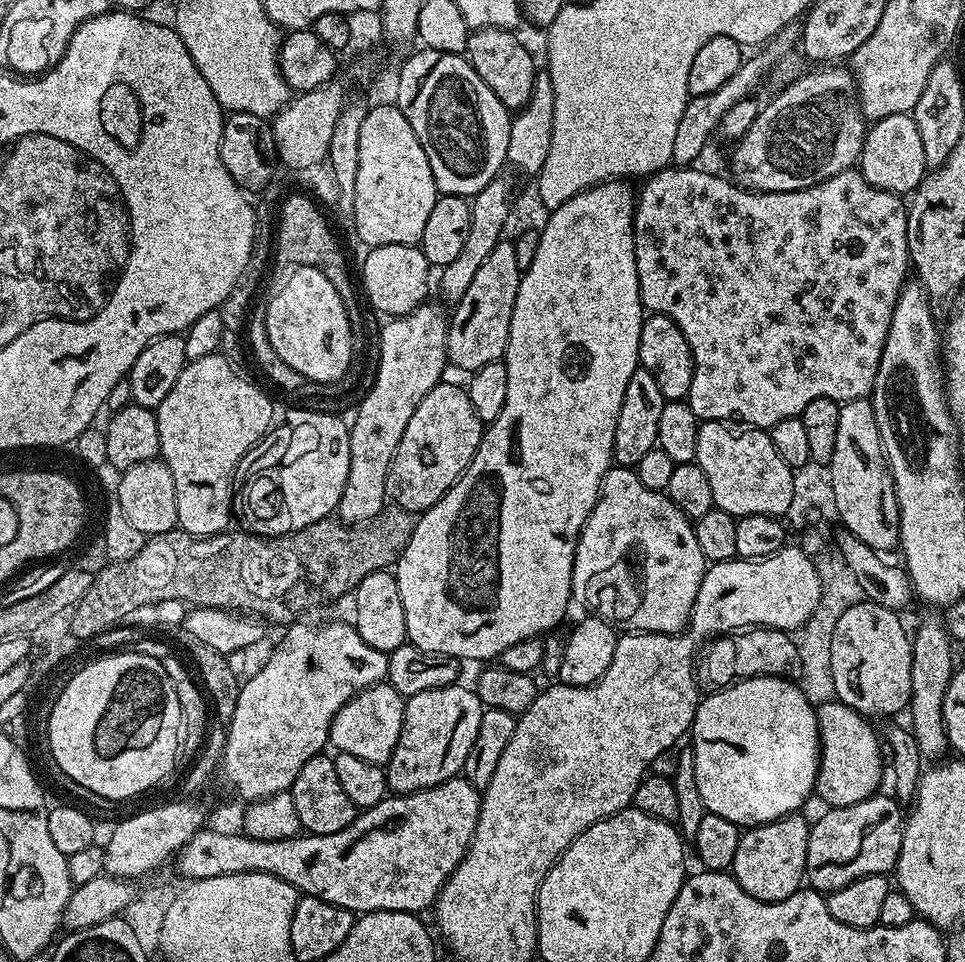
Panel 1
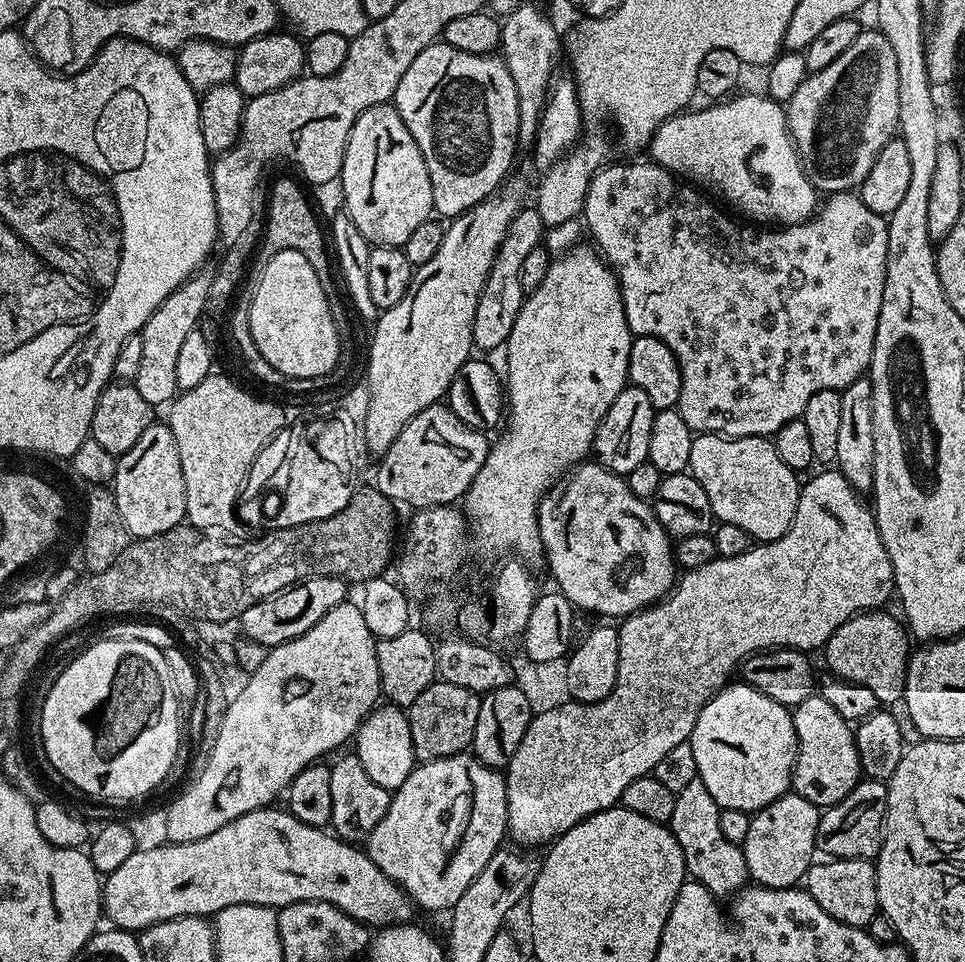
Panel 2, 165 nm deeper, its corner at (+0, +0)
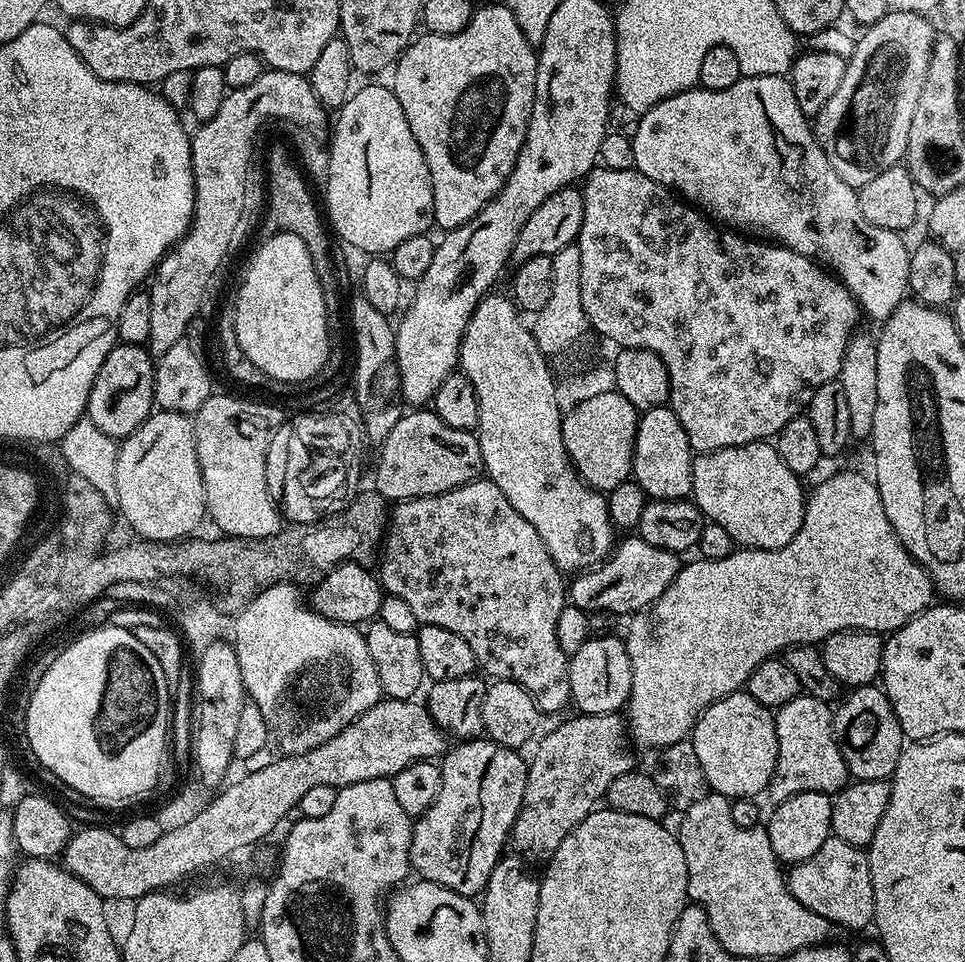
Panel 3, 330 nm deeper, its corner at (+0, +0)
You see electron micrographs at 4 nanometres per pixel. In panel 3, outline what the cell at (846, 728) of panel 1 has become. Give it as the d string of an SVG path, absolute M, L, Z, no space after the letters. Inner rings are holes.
M801 694L775 709L774 715L778 754L774 762L774 774L766 789L766 796L772 799L773 805L786 802L794 794L803 792L835 794L849 783L848 767L842 758L842 750L838 750L832 729L834 712L829 701Z

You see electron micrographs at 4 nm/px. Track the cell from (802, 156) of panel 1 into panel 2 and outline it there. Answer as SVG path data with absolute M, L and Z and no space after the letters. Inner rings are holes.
M878 30L861 31L850 47L826 70L809 72L802 86L786 101L788 133L796 143L796 153L804 165L804 173L816 187L817 193L851 192L859 189L860 184L870 174L874 158L897 135L900 127L898 118L898 58L894 58L894 46Z

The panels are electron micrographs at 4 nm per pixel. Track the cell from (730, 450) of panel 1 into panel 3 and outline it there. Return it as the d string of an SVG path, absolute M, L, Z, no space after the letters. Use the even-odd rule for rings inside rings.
M768 442L730 446L699 453L692 462L692 494L705 521L722 526L740 548L774 550L786 546L798 534L804 517L806 488L778 458Z

